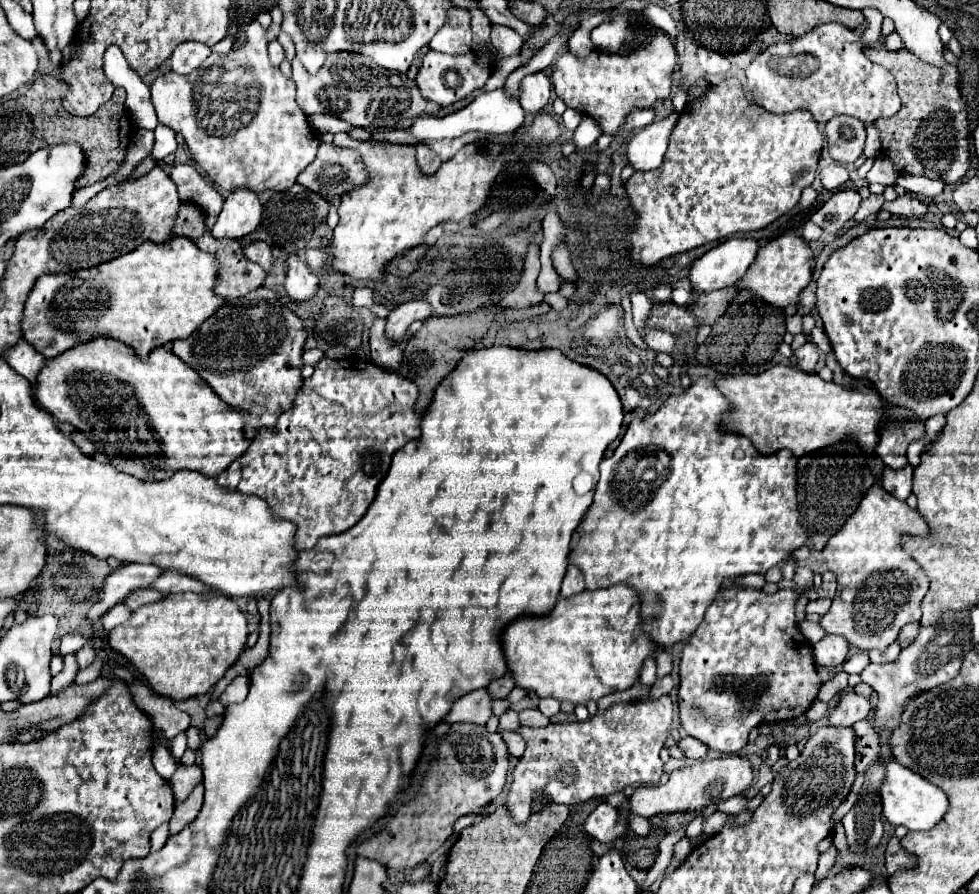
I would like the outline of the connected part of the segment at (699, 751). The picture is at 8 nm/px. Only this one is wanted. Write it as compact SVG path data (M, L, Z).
M685 736L683 740L679 740L679 748L685 752L687 758L693 758L693 760L701 760L709 752L709 748L693 736Z

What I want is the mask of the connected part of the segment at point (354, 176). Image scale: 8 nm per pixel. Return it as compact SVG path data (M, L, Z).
M321 144L315 162L297 176L297 184L327 198L343 196L355 186L363 186L367 178L369 174L357 150Z

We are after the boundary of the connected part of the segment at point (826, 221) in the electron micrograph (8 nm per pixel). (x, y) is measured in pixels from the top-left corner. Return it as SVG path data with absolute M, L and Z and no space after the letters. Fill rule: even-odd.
M841 190L835 192L813 216L811 222L815 222L819 228L823 228L829 234L837 234L847 220L853 218L861 204L861 196L857 190Z

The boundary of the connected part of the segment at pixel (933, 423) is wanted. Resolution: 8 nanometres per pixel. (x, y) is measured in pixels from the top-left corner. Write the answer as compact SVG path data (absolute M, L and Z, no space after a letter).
M937 414L929 419L927 419L924 422L925 427L925 434L927 436L924 436L925 446L928 444L928 442L935 440L939 434L939 432L944 428L946 425L946 414Z

